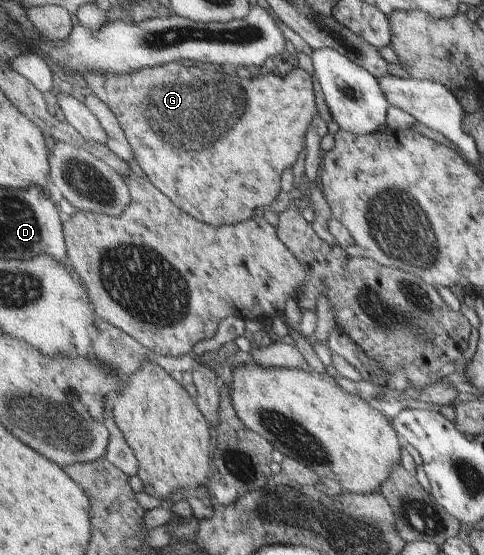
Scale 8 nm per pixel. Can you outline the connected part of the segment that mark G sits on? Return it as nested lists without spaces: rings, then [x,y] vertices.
[[[167,63],[161,66],[153,66],[142,69],[138,72],[119,75],[103,75],[103,73],[83,73],[83,79],[87,83],[91,94],[113,111],[113,115],[123,130],[125,139],[132,151],[132,158],[143,171],[144,176],[160,192],[163,192],[167,199],[171,200],[182,212],[186,212],[193,219],[199,220],[204,224],[217,227],[228,226],[245,222],[259,215],[259,207],[263,209],[271,208],[271,202],[277,197],[280,190],[280,177],[285,169],[289,169],[295,163],[299,151],[304,149],[304,135],[313,116],[317,113],[315,108],[315,97],[313,96],[313,87],[311,86],[311,75],[307,74],[301,68],[296,67],[284,78],[274,76],[273,74],[255,75],[249,79],[241,79],[239,75],[220,74],[212,67],[187,67],[187,63]]]

